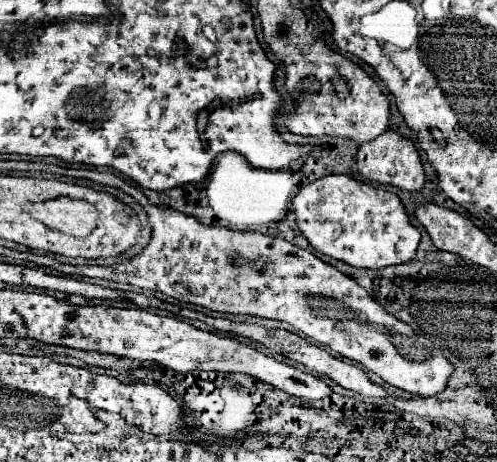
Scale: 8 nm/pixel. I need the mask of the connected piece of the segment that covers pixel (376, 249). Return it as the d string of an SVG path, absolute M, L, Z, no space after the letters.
M327 175L303 187L293 199L297 225L313 249L353 267L383 269L415 257L421 233L412 225L400 198L349 175Z

